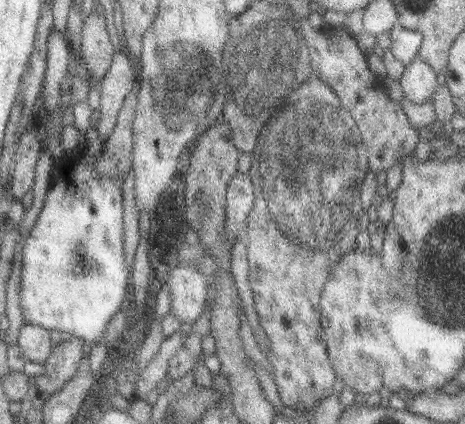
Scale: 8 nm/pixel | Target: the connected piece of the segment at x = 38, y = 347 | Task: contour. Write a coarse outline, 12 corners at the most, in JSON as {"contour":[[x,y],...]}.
{"contour":[[33,325],[19,329],[26,362],[43,364],[51,354],[49,332]]}

